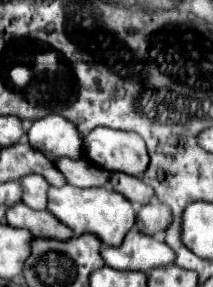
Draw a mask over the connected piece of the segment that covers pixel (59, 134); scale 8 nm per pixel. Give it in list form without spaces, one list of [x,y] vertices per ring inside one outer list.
[[[50,114],[32,122],[28,140],[32,148],[40,150],[48,160],[80,158],[84,154],[80,132],[60,114]]]

